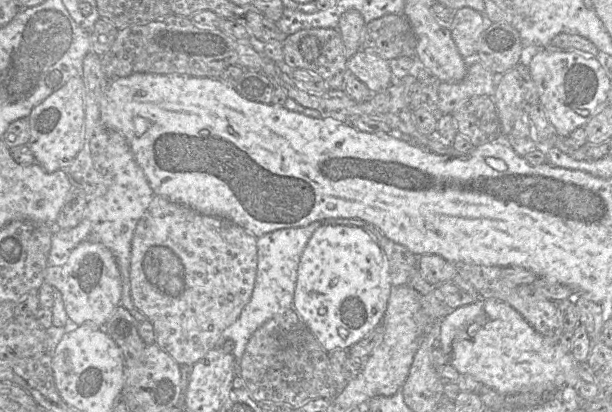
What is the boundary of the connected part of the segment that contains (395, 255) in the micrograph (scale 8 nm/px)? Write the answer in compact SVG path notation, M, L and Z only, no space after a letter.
M382 236L378 243L388 262L391 284L393 286L406 284L412 270L417 266L418 257L405 246L385 236Z

